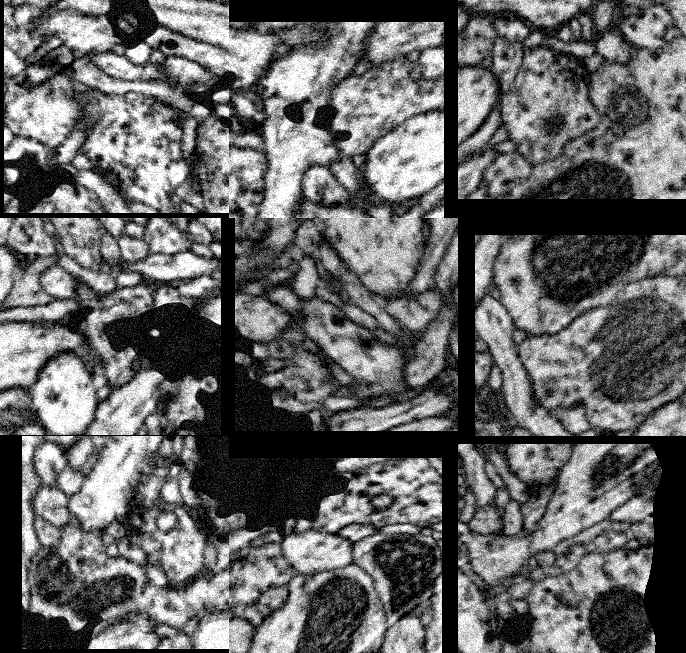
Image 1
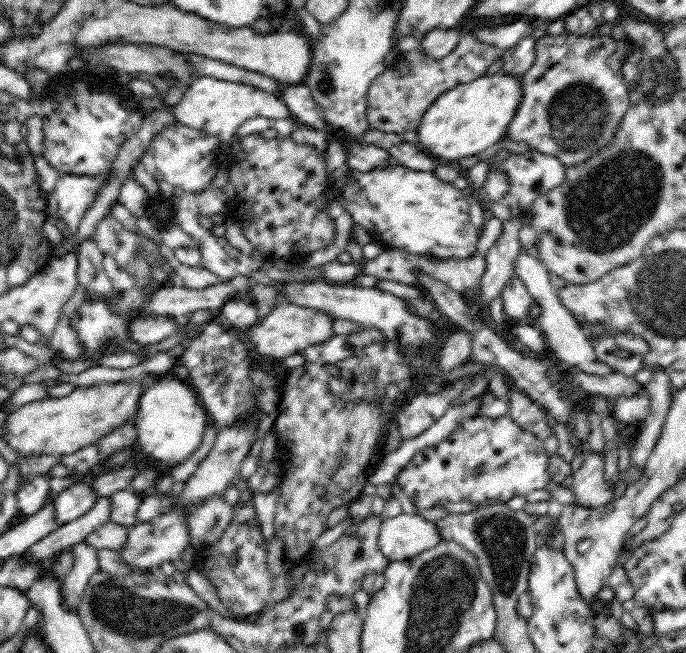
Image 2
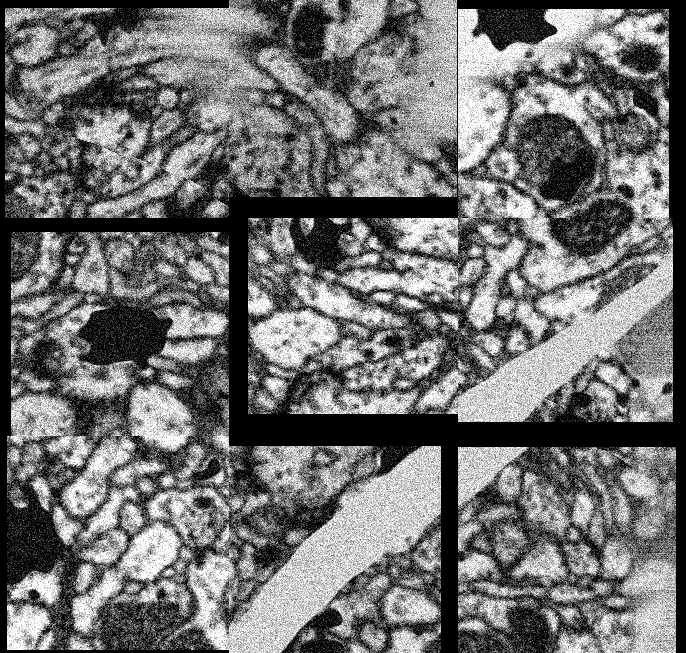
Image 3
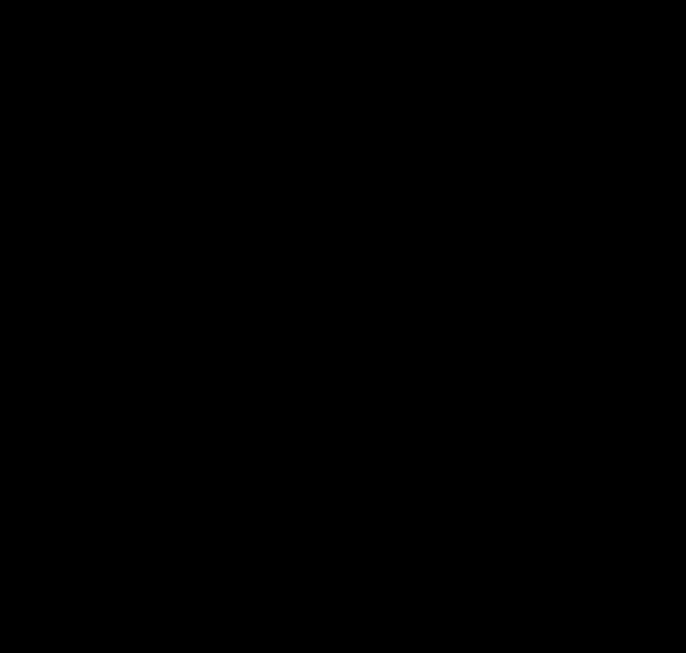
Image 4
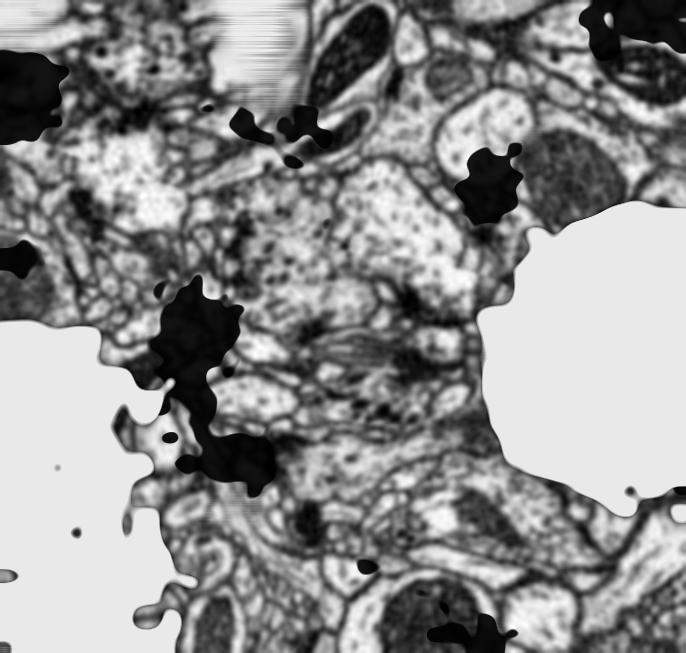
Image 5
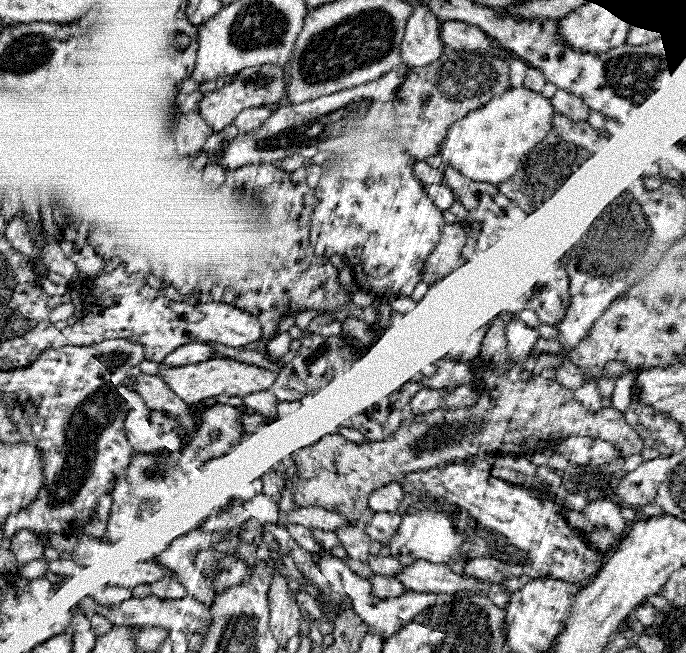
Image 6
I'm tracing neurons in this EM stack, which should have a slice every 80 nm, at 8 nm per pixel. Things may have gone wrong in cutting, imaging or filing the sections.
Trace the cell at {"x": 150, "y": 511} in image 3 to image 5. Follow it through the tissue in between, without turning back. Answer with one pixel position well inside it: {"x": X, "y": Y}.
{"x": 204, "y": 562}

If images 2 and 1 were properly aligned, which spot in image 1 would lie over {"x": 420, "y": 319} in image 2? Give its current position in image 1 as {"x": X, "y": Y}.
{"x": 367, "y": 346}

